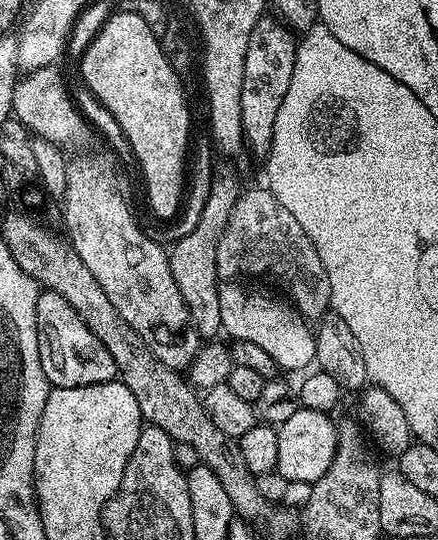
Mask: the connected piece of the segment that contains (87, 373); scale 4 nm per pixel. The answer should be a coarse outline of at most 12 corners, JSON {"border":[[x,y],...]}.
{"border":[[39,291],[38,349],[55,388],[108,384],[112,354],[60,294]]}

